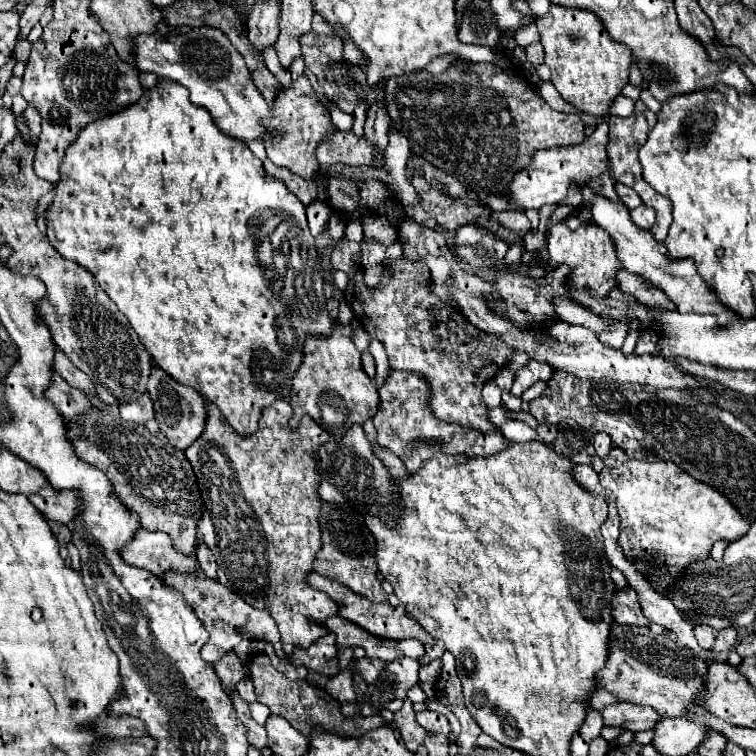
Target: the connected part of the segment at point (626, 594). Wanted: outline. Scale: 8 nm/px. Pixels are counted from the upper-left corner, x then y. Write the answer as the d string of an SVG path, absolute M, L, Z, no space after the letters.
M624 588L618 590L614 594L614 602L612 602L612 616L618 624L626 624L626 626L650 626L650 620L644 616L638 596L632 588Z

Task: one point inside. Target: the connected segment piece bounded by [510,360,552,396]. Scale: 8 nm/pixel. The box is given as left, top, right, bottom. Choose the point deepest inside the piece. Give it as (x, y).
(533, 371)

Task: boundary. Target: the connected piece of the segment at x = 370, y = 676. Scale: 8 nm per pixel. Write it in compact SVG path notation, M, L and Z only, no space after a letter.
M362 658L362 660L358 660L358 672L362 674L362 678L366 680L366 684L374 684L376 680L378 680L378 676L380 676L380 672L382 672L382 668L386 666L386 662L384 660L378 660L378 658Z

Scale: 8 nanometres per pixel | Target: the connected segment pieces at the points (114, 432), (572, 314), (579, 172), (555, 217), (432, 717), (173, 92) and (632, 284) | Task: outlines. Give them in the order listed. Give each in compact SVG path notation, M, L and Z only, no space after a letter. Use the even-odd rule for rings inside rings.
M104 408L104 410L90 410L82 414L76 422L70 422L68 430L68 440L74 444L76 456L80 460L86 460L90 464L96 464L98 470L102 470L110 482L114 484L114 494L120 496L122 504L130 508L140 520L140 526L150 532L166 532L172 536L172 544L178 552L184 556L194 556L198 548L198 520L202 516L204 504L200 498L198 482L194 476L194 470L190 468L190 462L186 460L182 450L176 450L168 442L162 442L158 436L150 434L144 426L140 424L126 424L118 416L118 408Z
M556 298L554 300L554 310L558 312L560 320L570 322L570 324L586 326L586 328L590 328L596 334L600 334L602 330L608 330L608 320L602 320L600 316L592 314L586 308L580 308L578 304L574 304L574 302L566 300L566 298Z
M600 122L590 138L586 138L578 146L564 146L564 148L552 148L552 150L538 150L532 158L530 168L518 172L510 184L510 198L514 204L528 208L540 208L544 204L556 204L562 202L568 194L570 184L574 182L578 190L588 186L588 182L602 172L610 170L610 160L606 152L608 144L608 124Z
M563 205L562 207L558 207L558 208L553 212L553 214L551 215L550 222L549 222L548 226L547 226L546 238L547 238L547 236L548 236L548 232L549 232L550 227L551 227L553 224L555 224L555 223L557 223L557 222L559 222L559 221L565 219L565 218L568 216L568 214L570 214L570 212L572 212L574 209L575 209L575 208L574 208L573 206Z
M424 710L424 712L416 712L416 720L418 724L428 732L428 734L450 734L450 726L446 716L432 712L432 710Z
M162 80L160 86L158 86L156 90L146 90L146 92L142 94L142 98L140 98L136 104L132 104L132 106L120 110L118 114L106 116L106 118L102 118L102 120L98 120L98 122L92 122L92 124L88 124L86 128L82 128L80 134L78 134L78 138L76 138L76 142L70 144L70 146L66 148L66 156L64 156L64 164L62 164L62 170L60 170L60 172L62 172L62 178L60 178L60 182L56 184L56 196L54 196L54 200L52 200L52 204L50 204L50 210L48 210L48 214L46 214L48 240L50 240L50 244L52 244L62 256L66 256L68 260L74 260L76 264L80 264L82 268L86 268L88 272L94 274L94 278L96 278L98 284L104 288L104 292L116 302L118 310L128 318L130 326L136 330L136 334L138 334L142 346L146 348L146 352L150 354L152 362L154 362L158 368L162 368L162 370L164 370L172 380L176 380L178 384L184 384L184 386L194 388L194 390L196 390L200 396L204 396L208 402L216 404L216 406L220 408L220 412L224 414L224 418L228 420L228 424L236 430L236 434L240 434L240 436L252 436L252 434L258 430L258 420L260 420L260 416L262 416L262 410L264 410L266 406L274 404L276 400L286 400L286 398L288 398L288 394L290 394L290 384L292 384L292 378L294 378L294 372L298 372L298 366L302 364L302 352L304 352L304 340L306 340L306 336L308 336L308 334L310 334L310 336L330 336L330 332L332 332L332 318L328 316L328 310L326 310L326 296L324 296L324 290L322 290L324 280L322 280L320 268L318 268L318 264L316 264L316 256L318 256L318 252L316 252L316 242L314 242L314 236L312 236L310 230L308 230L306 208L304 208L304 204L302 204L292 192L288 192L286 186L284 186L280 180L268 182L268 180L264 178L266 172L264 172L264 168L262 168L262 160L258 160L258 158L246 148L246 144L238 144L238 140L226 136L226 134L212 122L210 112L208 112L206 108L202 108L202 106L194 106L194 104L190 102L190 98L188 98L186 88L182 88L180 84L170 82L170 80ZM254 230L278 230L276 234L266 236L266 240L262 240L262 242L268 242L268 244L262 244L262 246L266 246L266 248L262 248L262 270L260 270L260 256L258 256L260 240L256 240Z
M620 270L618 282L620 282L618 288L622 292L636 296L642 304L656 308L656 310L674 310L672 300L668 296L664 296L660 292L660 288L654 288L654 284L650 284L650 280L642 280L642 276L634 276L632 272Z

